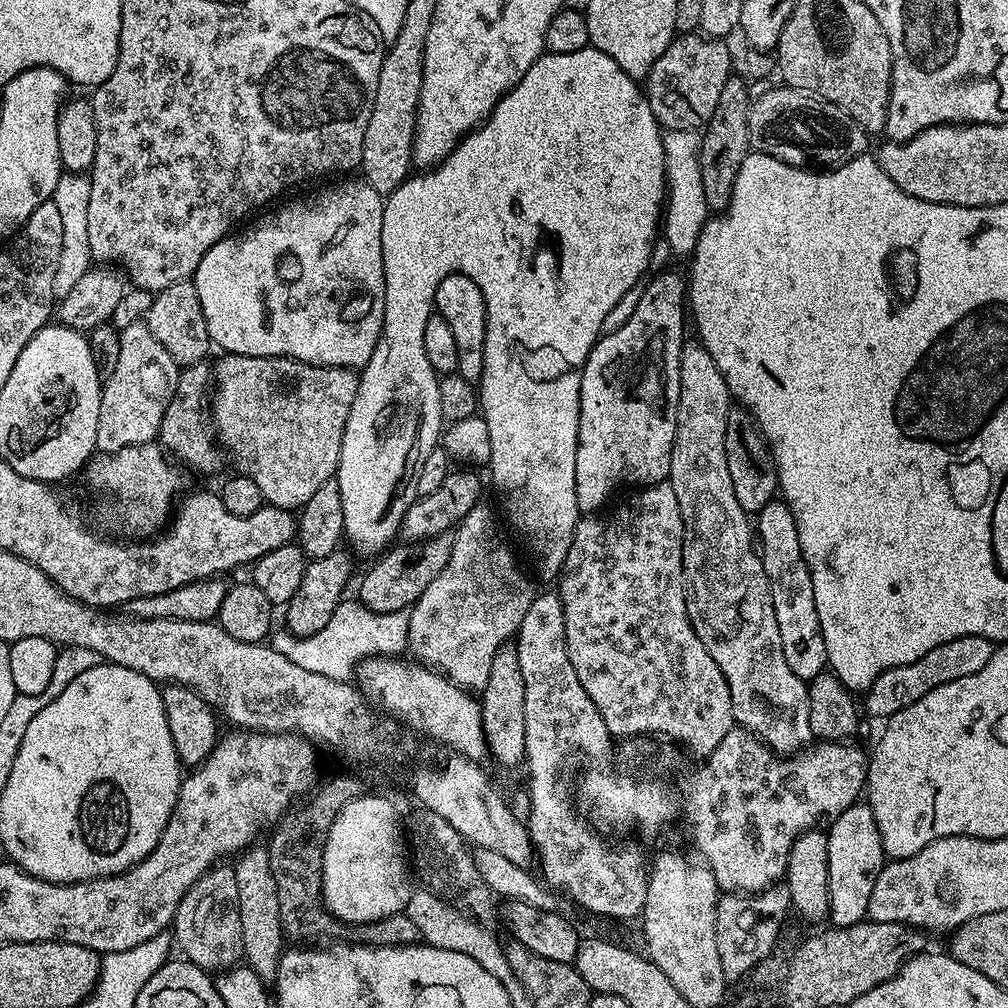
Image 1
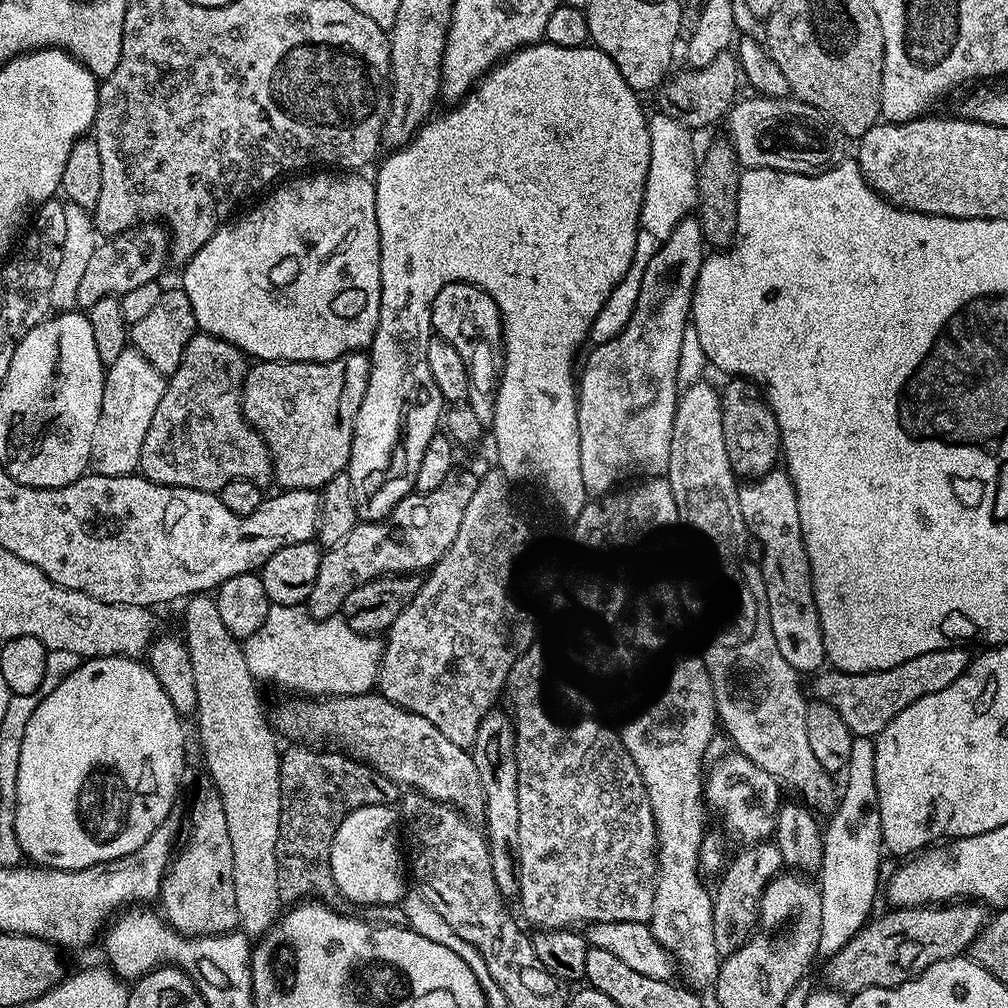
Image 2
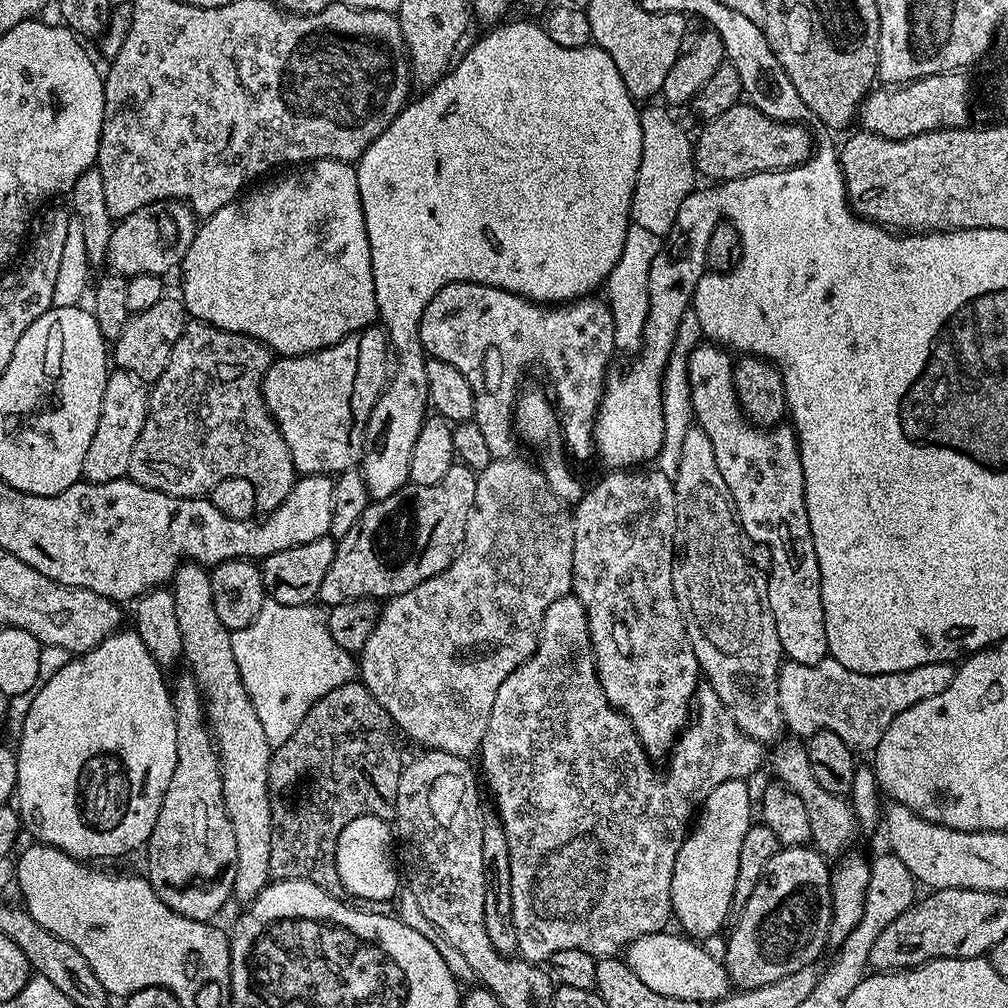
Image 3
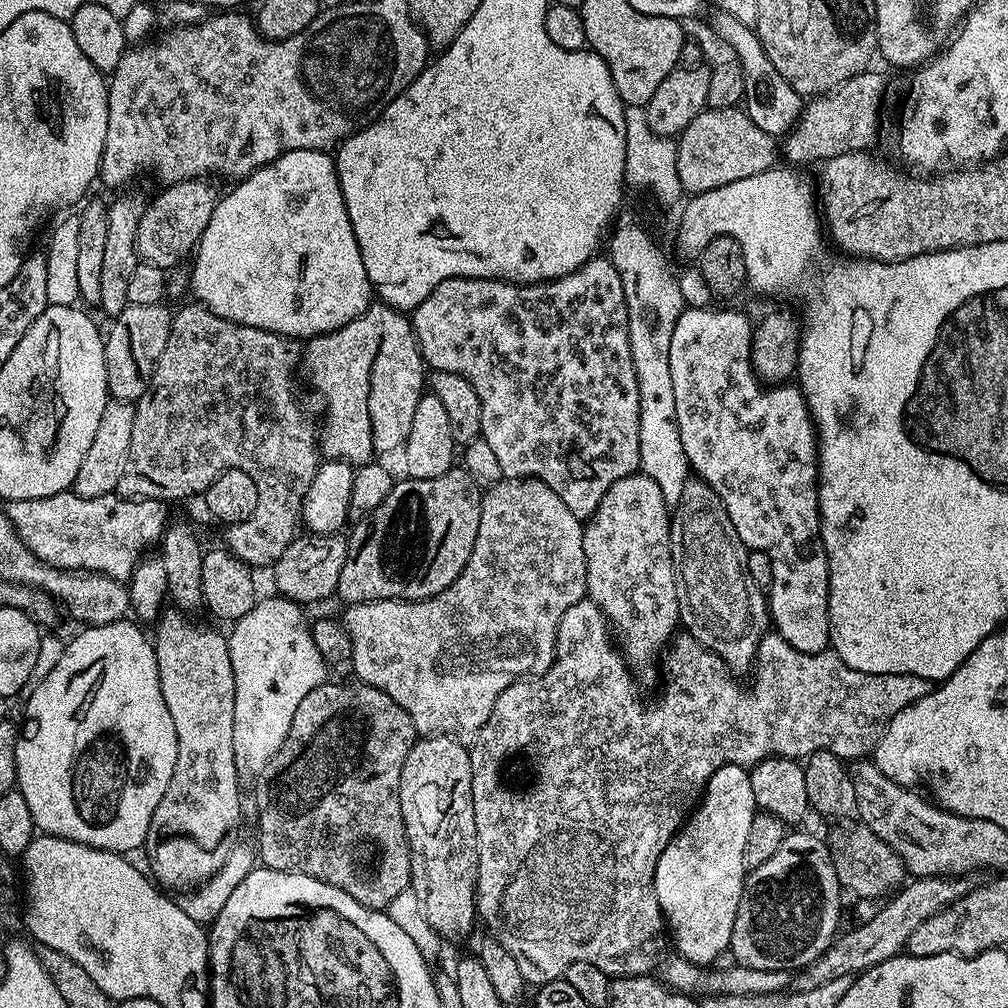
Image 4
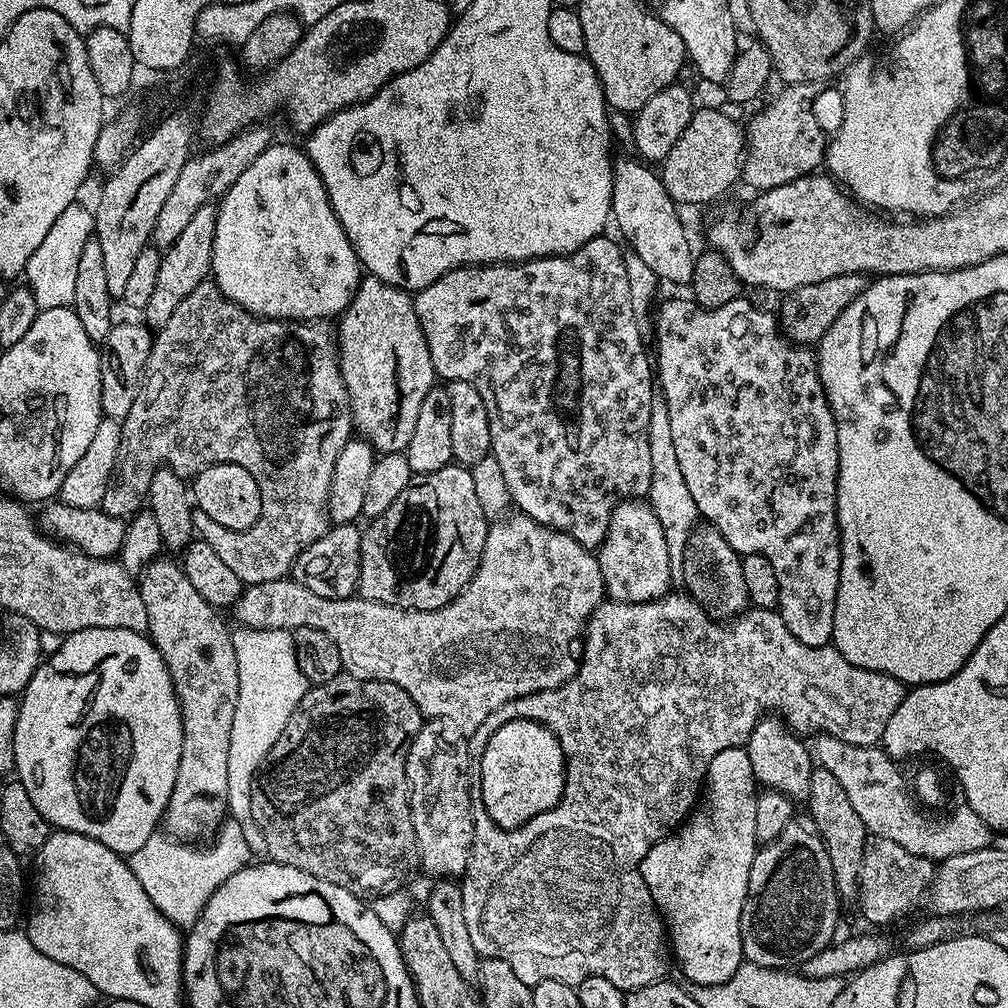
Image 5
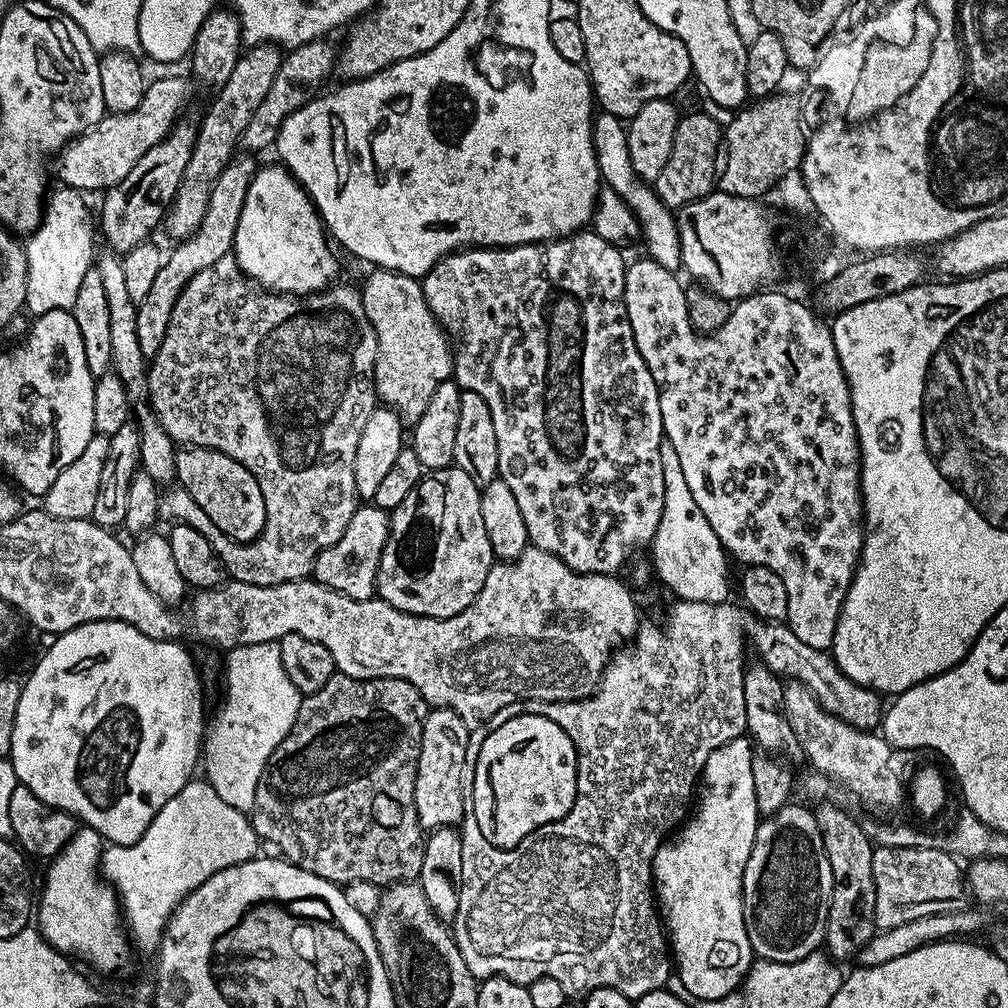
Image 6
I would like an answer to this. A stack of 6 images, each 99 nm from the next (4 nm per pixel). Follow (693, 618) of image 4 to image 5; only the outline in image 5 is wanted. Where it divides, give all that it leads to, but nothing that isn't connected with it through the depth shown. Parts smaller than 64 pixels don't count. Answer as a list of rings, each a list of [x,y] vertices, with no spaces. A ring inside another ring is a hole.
[[[697,523],[692,529],[688,546],[684,550],[682,569],[687,595],[697,600],[709,616],[720,622],[728,622],[741,615],[749,607],[746,583],[742,574],[742,557],[722,538],[713,524]]]

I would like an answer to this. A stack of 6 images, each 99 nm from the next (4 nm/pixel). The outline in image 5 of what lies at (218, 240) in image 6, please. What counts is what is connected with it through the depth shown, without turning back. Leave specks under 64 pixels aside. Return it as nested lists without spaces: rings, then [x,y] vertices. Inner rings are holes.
[[[204,204],[190,223],[182,230],[178,242],[163,249],[158,266],[158,279],[150,302],[142,309],[143,323],[153,330],[166,326],[166,322],[173,317],[174,310],[200,283],[209,279],[212,270],[212,255],[214,254],[214,232],[216,230],[216,211],[212,204]]]

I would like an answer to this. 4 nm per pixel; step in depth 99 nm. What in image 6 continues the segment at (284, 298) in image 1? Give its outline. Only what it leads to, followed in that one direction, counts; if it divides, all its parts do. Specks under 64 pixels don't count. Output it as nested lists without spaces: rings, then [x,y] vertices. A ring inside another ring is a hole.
[[[273,162],[269,168],[257,167],[250,188],[246,190],[246,202],[242,202],[242,216],[238,218],[231,251],[237,266],[248,279],[269,293],[287,293],[301,297],[321,293],[337,283],[336,275],[340,272],[340,264],[331,247],[333,245],[324,221],[320,219],[320,213],[312,205],[306,189],[295,180],[291,172],[279,162]]]

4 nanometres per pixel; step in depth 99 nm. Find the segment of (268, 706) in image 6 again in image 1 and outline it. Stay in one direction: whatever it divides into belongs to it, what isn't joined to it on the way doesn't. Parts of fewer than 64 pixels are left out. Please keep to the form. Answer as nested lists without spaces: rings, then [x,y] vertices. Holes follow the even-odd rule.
[[[345,598],[334,610],[334,618],[330,618],[318,634],[294,636],[287,630],[281,630],[271,637],[270,644],[278,650],[278,654],[286,654],[290,662],[302,666],[302,670],[314,670],[314,674],[351,681],[363,660],[371,656],[399,657],[407,649],[408,615],[407,611],[375,612],[360,603],[359,599]]]

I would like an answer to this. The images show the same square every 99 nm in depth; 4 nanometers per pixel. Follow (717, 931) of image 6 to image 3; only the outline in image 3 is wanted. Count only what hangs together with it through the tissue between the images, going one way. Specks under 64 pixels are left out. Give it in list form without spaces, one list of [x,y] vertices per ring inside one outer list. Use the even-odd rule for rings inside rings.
[[[742,780],[714,786],[685,836],[678,858],[674,858],[672,916],[689,937],[714,935],[723,926],[728,911],[734,908],[738,854],[742,854],[746,830],[754,823],[754,796],[748,793],[748,786]]]

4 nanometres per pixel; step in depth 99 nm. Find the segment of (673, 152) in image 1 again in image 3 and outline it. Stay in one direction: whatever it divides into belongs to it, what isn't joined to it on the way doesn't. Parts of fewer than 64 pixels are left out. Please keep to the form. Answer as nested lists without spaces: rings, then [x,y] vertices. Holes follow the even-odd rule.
[[[655,104],[647,105],[641,109],[640,125],[642,126],[642,160],[639,163],[639,170],[635,182],[635,192],[632,195],[631,221],[661,238],[667,236],[674,218],[681,215],[684,200],[689,196],[694,180],[698,178],[695,169],[694,142],[691,135],[688,136],[685,130],[670,116],[669,112]]]

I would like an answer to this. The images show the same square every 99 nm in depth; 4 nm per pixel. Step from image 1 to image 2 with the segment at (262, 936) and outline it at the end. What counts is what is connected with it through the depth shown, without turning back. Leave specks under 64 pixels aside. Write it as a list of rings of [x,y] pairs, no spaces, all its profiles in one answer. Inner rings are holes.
[[[197,594],[187,597],[183,601],[182,607],[184,607],[184,632],[182,631],[182,639],[188,645],[190,662],[194,666],[194,686],[198,690],[198,702],[196,703],[194,719],[196,719],[196,728],[200,731],[200,748],[204,751],[204,764],[208,767],[208,772],[212,775],[213,782],[216,783],[213,784],[214,791],[220,795],[220,801],[226,814],[226,830],[230,838],[230,850],[234,850],[234,906],[238,906],[238,928],[239,931],[245,932],[250,938],[259,938],[269,928],[273,927],[282,908],[280,891],[278,890],[278,858],[276,857],[278,822],[280,821],[280,758],[282,752],[279,747],[276,749],[277,733],[270,725],[269,719],[267,722],[264,718],[264,708],[260,705],[260,692],[256,689],[259,688],[258,682],[250,674],[250,666],[246,666],[246,658],[244,657],[241,641],[232,636],[230,630],[226,630],[222,617],[218,614],[218,606],[215,599],[208,594]]]

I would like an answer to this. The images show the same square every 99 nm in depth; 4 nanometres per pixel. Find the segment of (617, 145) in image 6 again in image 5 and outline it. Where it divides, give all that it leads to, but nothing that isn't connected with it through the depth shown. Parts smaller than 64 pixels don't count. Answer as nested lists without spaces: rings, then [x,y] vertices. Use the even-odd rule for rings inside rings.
[[[629,156],[621,160],[619,157],[612,166],[611,219],[620,227],[625,240],[623,243],[642,258],[661,281],[687,285],[694,274],[696,256],[688,241],[688,232],[680,221],[681,209],[670,198],[670,194],[666,194],[659,171]]]

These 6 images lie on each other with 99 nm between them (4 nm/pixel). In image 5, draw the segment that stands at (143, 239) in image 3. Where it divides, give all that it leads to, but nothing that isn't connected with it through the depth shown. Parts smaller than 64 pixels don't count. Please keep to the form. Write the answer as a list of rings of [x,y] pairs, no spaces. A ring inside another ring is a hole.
[[[264,122],[254,124],[227,143],[209,147],[209,152],[197,151],[188,157],[186,166],[182,166],[182,174],[178,174],[178,182],[174,182],[174,190],[170,190],[162,210],[158,213],[158,222],[154,222],[151,243],[155,247],[163,250],[178,242],[182,230],[189,225],[190,218],[194,218],[194,214],[198,214],[204,204],[219,201],[226,194],[226,190],[234,186],[238,174],[245,172],[246,166],[250,166],[250,162],[254,162],[254,158],[258,158],[262,150],[273,144],[274,136],[268,126]]]

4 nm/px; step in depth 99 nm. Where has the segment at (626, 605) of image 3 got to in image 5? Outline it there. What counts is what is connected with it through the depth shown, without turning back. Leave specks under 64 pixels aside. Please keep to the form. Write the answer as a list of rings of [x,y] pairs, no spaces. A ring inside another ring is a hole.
[[[643,499],[623,500],[616,507],[606,538],[600,543],[598,559],[607,599],[623,604],[645,604],[669,595],[674,566],[670,562],[666,534],[662,534],[652,505]]]

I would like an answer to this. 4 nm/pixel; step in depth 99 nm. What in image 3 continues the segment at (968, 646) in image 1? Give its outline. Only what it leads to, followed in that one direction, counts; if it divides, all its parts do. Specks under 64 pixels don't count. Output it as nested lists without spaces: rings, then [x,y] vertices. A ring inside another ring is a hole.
[[[831,658],[817,664],[788,660],[780,666],[778,694],[787,731],[796,735],[793,737],[807,738],[818,730],[829,728],[852,748],[853,753],[872,754],[878,742],[882,742],[886,726],[890,726],[902,710],[910,710],[910,706],[918,706],[918,702],[942,694],[942,690],[954,682],[955,673],[956,668],[949,662],[928,662],[914,666],[914,670],[890,674],[858,674],[858,670],[846,670],[842,662]]]

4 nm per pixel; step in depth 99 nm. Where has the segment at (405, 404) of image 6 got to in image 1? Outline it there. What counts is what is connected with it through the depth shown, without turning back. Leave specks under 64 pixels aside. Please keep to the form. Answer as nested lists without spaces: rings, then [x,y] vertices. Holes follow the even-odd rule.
[[[224,354],[221,360],[214,364],[214,391],[210,396],[210,411],[212,413],[212,427],[216,430],[217,441],[225,449],[232,451],[234,459],[240,463],[239,471],[243,475],[254,478],[258,490],[262,490],[265,505],[273,508],[287,508],[299,510],[311,496],[322,486],[322,482],[333,479],[336,475],[338,458],[342,454],[342,434],[346,430],[346,418],[350,418],[350,406],[354,406],[358,376],[350,368],[323,368],[317,364],[307,364],[301,360],[293,360],[291,356],[234,356]]]

